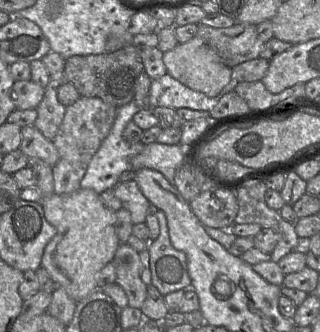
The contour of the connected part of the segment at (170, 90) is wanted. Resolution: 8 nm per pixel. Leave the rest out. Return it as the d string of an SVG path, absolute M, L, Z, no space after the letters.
M167 73L151 80L148 108L146 109L168 107L174 110L189 108L209 112L217 104L222 95L234 91L237 83L239 82L231 80L217 97L209 97L186 87Z

